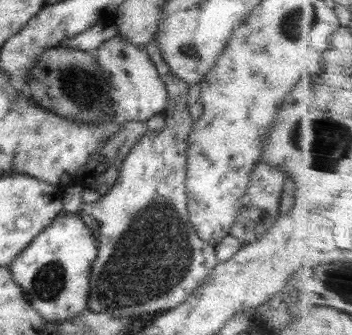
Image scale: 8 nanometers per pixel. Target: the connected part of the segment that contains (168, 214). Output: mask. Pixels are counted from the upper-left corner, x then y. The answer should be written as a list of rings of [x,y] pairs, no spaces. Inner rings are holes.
[[[164,111],[165,125],[158,131],[149,131],[136,142],[125,157],[115,184],[97,203],[82,203],[85,214],[99,221],[97,258],[92,263],[90,293],[87,309],[106,310],[119,318],[132,318],[145,312],[174,309],[185,302],[193,291],[211,274],[218,263],[216,243],[207,242],[195,232],[188,215],[186,195],[187,137],[195,121],[192,118],[174,118]]]

